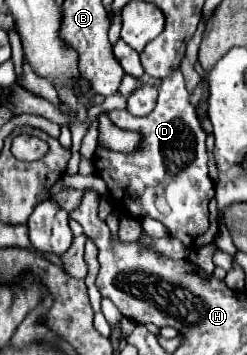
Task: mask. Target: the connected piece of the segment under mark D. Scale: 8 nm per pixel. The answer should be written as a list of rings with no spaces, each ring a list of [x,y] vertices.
[[[178,71],[162,81],[158,103],[150,115],[134,117],[128,111],[110,111],[108,115],[114,125],[142,137],[132,153],[96,149],[98,175],[106,181],[110,197],[136,219],[150,215],[160,221],[188,249],[208,245],[218,233],[214,183],[206,165],[206,133],[188,101],[182,73]]]

